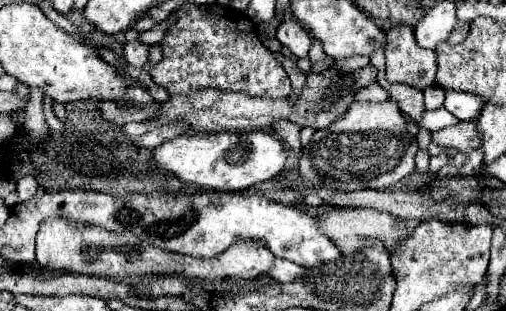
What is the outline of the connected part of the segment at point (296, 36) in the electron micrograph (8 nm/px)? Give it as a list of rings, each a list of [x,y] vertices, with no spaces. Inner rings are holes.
[[[286,20],[280,24],[276,38],[282,42],[282,46],[286,46],[294,56],[298,58],[306,58],[308,50],[310,50],[310,36],[308,32],[302,28],[302,24],[298,20]]]

